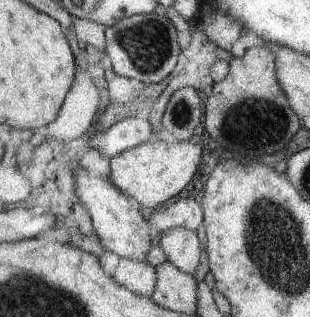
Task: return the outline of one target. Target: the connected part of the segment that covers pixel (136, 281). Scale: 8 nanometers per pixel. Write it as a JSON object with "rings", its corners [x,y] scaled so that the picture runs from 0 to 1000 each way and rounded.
{"rings":[[[387,814],[365,874],[423,921],[481,937],[503,899],[503,842],[484,830]]]}

